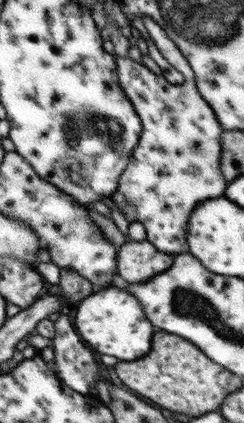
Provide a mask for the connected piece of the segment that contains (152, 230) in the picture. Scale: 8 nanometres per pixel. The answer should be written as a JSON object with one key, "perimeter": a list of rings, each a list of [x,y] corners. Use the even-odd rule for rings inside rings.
{"perimeter":[[[142,16],[142,22],[157,50],[183,74],[184,82],[170,84],[155,75],[146,65],[128,56],[116,55],[116,76],[134,111],[140,116],[142,133],[126,169],[120,175],[112,201],[124,212],[129,223],[140,222],[146,229],[147,240],[166,254],[188,252],[188,218],[200,204],[198,200],[224,197],[228,181],[222,175],[220,162],[223,131],[210,104],[198,92],[195,73],[182,52],[166,36],[158,22]]]}

